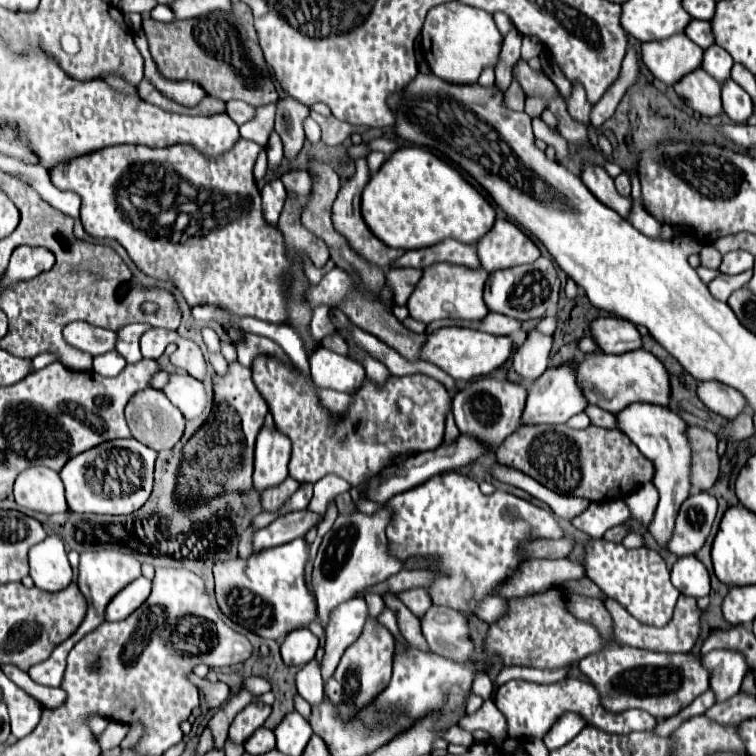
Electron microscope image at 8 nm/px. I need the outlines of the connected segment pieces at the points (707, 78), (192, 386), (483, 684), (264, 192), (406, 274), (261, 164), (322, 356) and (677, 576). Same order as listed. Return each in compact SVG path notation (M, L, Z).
M701 69L685 75L679 83L675 83L673 89L693 111L701 115L713 117L723 113L721 85L711 75L705 75L705 71Z
M171 373L171 381L163 391L169 397L169 401L177 405L185 415L187 419L185 439L189 439L193 435L193 419L201 417L203 419L201 423L207 423L207 417L213 409L213 397L207 395L201 381L197 381L191 375L179 375L179 373Z
M485 672L475 673L472 691L481 696L484 701L491 698L493 692L493 683Z
M273 179L273 181L265 183L265 187L261 189L261 197L263 197L263 215L265 215L267 223L275 225L281 215L283 205L285 205L285 197L287 197L287 191L285 191L281 179Z
M391 269L387 273L387 283L393 289L393 297L397 305L407 305L407 299L413 287L417 287L421 275L423 269Z
M263 148L258 155L258 158L253 170L253 174L257 182L264 177L264 175L266 174L267 168L268 168L267 153L266 153L266 149Z
M319 347L313 351L311 359L311 377L319 387L351 393L365 379L365 369L361 363L351 357L343 357L327 347Z
M685 555L677 559L671 569L671 583L683 593L691 597L709 595L709 571L695 555Z

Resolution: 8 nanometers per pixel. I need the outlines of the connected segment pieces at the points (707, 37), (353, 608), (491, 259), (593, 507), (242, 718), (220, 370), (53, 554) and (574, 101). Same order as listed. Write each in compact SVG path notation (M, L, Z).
M693 19L689 23L689 27L685 29L685 35L693 43L697 43L699 47L703 47L703 49L707 49L709 45L715 45L715 39L713 39L713 31L711 31L711 23L709 21L697 21L697 19Z
M363 597L351 599L339 605L329 619L327 625L327 643L325 657L321 665L323 679L329 679L337 667L345 649L360 636L365 621L369 619L369 605Z
M509 219L495 221L493 229L477 243L477 253L481 259L481 267L487 273L533 263L541 255L531 237L527 237L523 229Z
M603 501L591 503L581 515L577 515L571 523L591 535L593 539L601 539L609 527L615 527L631 517L625 501Z
M249 703L233 719L233 723L229 727L229 739L235 741L235 743L241 743L241 741L249 739L249 735L253 735L265 723L265 719L269 717L269 713L271 713L271 707L269 705Z
M207 351L209 362L214 367L215 371L220 375L225 375L228 372L228 362L225 358L221 355L221 353L212 353Z
M55 535L47 537L43 543L37 543L29 551L29 567L29 575L43 591L61 591L71 583L73 577L63 541Z
M573 83L571 87L571 95L565 99L567 103L567 111L569 115L577 121L577 123L583 123L583 125L589 125L591 123L591 109L593 105L589 103L587 95L585 95L585 89L581 89L579 83Z

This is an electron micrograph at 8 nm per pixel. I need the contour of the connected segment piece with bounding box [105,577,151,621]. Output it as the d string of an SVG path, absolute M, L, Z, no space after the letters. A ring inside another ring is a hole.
M139 577L133 583L129 583L107 605L107 613L105 613L107 621L127 619L137 607L141 607L141 603L145 603L145 599L149 597L149 591L151 591L151 579L147 579L147 577Z

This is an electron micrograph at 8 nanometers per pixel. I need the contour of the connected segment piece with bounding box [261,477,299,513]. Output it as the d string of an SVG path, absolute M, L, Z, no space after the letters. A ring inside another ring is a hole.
M287 477L281 485L277 487L271 487L267 489L263 495L261 495L261 503L263 503L263 511L267 513L277 513L287 501L289 497L299 489L299 483L291 477Z

